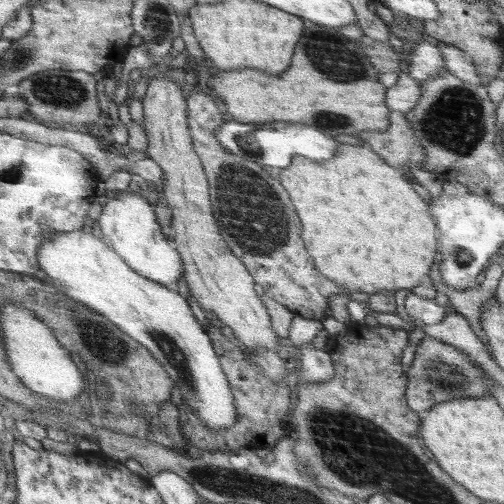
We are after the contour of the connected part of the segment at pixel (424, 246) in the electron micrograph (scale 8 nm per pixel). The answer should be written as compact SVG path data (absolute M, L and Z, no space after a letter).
M340 143L337 151L326 160L313 161L300 155L293 156L291 163L286 168L280 169L280 180L282 184L286 184L286 193L290 192L289 196L294 196L294 204L298 204L296 206L298 216L302 216L302 224L306 224L306 248L316 262L316 267L348 292L366 292L369 296L380 291L392 291L395 294L409 293L414 286L420 285L424 274L430 272L430 264L434 262L434 256L436 256L436 228L432 222L433 216L428 214L426 204L422 202L422 198L418 198L410 182L402 178L400 170L384 162L384 159L372 149L367 146Z

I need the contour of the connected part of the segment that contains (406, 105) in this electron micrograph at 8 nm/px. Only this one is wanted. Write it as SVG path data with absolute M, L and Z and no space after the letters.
M405 71L398 73L396 85L387 88L384 95L386 106L392 111L401 113L413 109L420 100L420 80L408 76Z

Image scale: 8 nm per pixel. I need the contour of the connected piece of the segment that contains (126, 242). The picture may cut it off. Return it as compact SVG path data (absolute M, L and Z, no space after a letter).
M117 191L116 198L105 204L104 214L98 220L107 243L112 245L138 272L152 280L177 289L177 282L185 276L185 260L176 247L173 236L166 237L162 233L162 225L158 218L156 206L150 204L146 197L131 191Z

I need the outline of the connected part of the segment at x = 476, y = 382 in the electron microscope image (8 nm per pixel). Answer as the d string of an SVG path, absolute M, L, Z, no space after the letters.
M426 336L418 343L415 357L407 371L409 387L406 388L406 397L409 398L409 407L413 412L424 413L448 400L492 398L481 378L483 374L484 369L467 353L451 344Z

